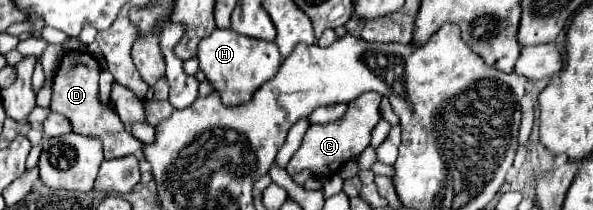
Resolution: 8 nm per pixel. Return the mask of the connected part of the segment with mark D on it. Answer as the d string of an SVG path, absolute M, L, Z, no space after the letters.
M67 52L55 72L53 80L53 100L51 110L63 114L71 126L73 132L81 136L97 136L103 140L105 146L105 158L123 158L129 154L141 154L143 142L139 142L119 120L117 112L99 100L99 74L101 64L97 58L93 58L87 52Z

